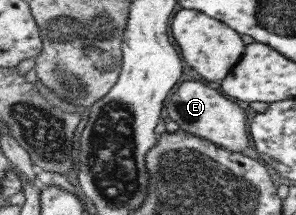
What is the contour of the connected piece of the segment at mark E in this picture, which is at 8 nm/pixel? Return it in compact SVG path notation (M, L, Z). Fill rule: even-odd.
M188 80L175 86L163 103L163 109L179 130L206 139L230 152L241 152L247 145L245 112L235 102L227 101L217 91L203 85L203 81Z

